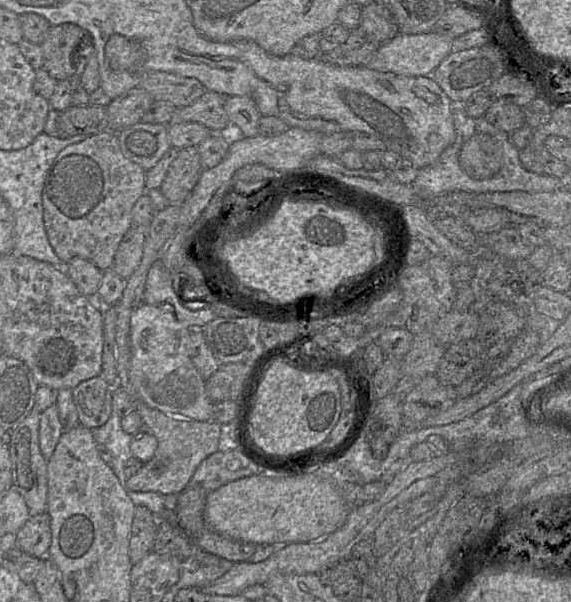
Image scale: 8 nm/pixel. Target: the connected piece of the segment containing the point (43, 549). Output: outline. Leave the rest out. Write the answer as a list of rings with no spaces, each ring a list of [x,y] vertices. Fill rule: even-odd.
[[[48,512],[31,515],[16,534],[16,547],[34,557],[45,558],[51,544]]]

